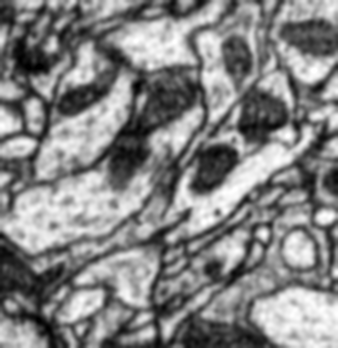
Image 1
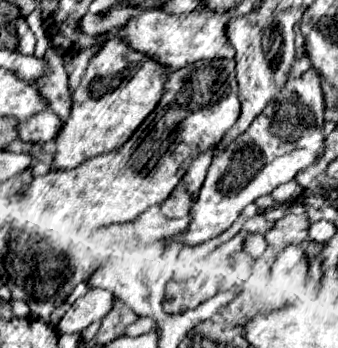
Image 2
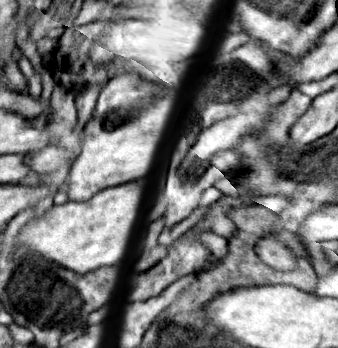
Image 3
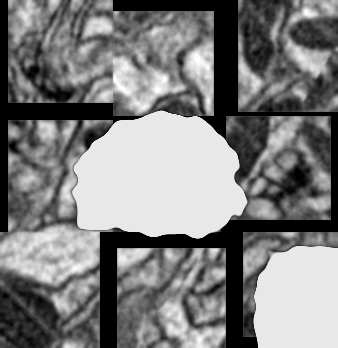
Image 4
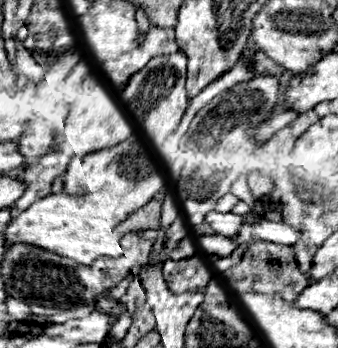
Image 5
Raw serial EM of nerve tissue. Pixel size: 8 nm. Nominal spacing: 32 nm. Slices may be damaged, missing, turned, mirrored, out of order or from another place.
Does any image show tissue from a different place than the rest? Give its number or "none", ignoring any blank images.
none

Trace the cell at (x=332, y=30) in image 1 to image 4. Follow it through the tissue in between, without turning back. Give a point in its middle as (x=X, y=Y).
(x=321, y=39)

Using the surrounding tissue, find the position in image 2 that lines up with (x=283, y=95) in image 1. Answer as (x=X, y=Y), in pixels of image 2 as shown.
(x=315, y=101)

